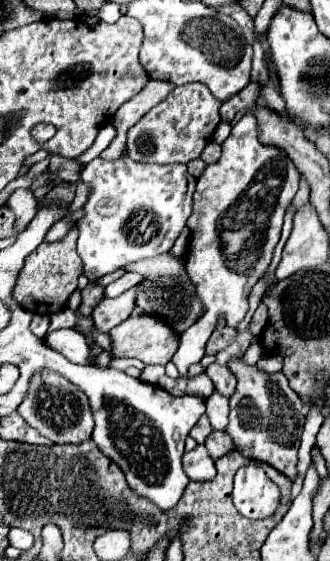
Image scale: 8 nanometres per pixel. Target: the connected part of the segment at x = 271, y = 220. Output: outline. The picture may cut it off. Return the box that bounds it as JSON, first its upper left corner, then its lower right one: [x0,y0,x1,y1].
[172,113,300,377]

